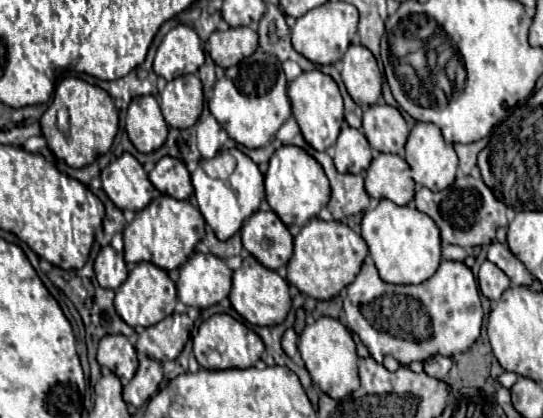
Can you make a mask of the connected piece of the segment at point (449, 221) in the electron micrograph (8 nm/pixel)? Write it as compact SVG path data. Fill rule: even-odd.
M459 175L447 189L443 191L429 191L427 187L419 187L415 191L415 207L423 213L427 213L437 227L441 229L441 241L451 243L451 245L461 245L461 247L475 247L475 245L487 245L495 239L495 231L501 225L507 225L507 215L505 215L505 205L491 193L491 189L483 183L483 179L473 179L469 175Z

